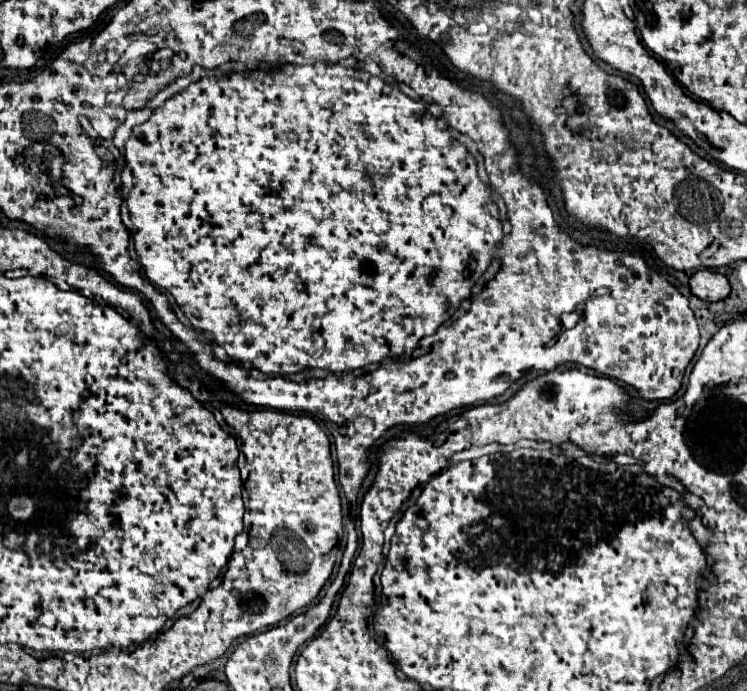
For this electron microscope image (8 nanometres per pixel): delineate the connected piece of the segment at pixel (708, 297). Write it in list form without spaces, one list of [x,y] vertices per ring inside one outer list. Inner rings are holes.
[[[709,269],[697,271],[697,273],[689,279],[689,287],[691,287],[691,293],[693,293],[695,297],[699,297],[701,301],[705,301],[705,303],[723,301],[723,299],[727,299],[729,293],[731,293],[727,277],[721,275],[721,273],[709,271]]]

